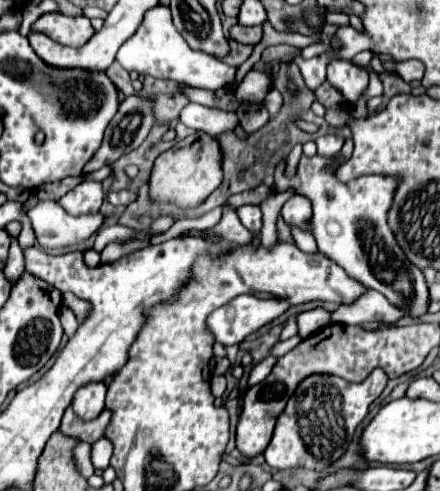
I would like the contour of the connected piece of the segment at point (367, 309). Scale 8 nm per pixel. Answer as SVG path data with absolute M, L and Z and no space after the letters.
M366 292L366 296L362 300L358 300L358 304L350 304L350 306L340 306L338 310L334 310L330 314L330 322L332 324L362 324L362 322L386 322L392 324L396 320L400 320L406 312L398 310L398 306L390 304L380 292Z

